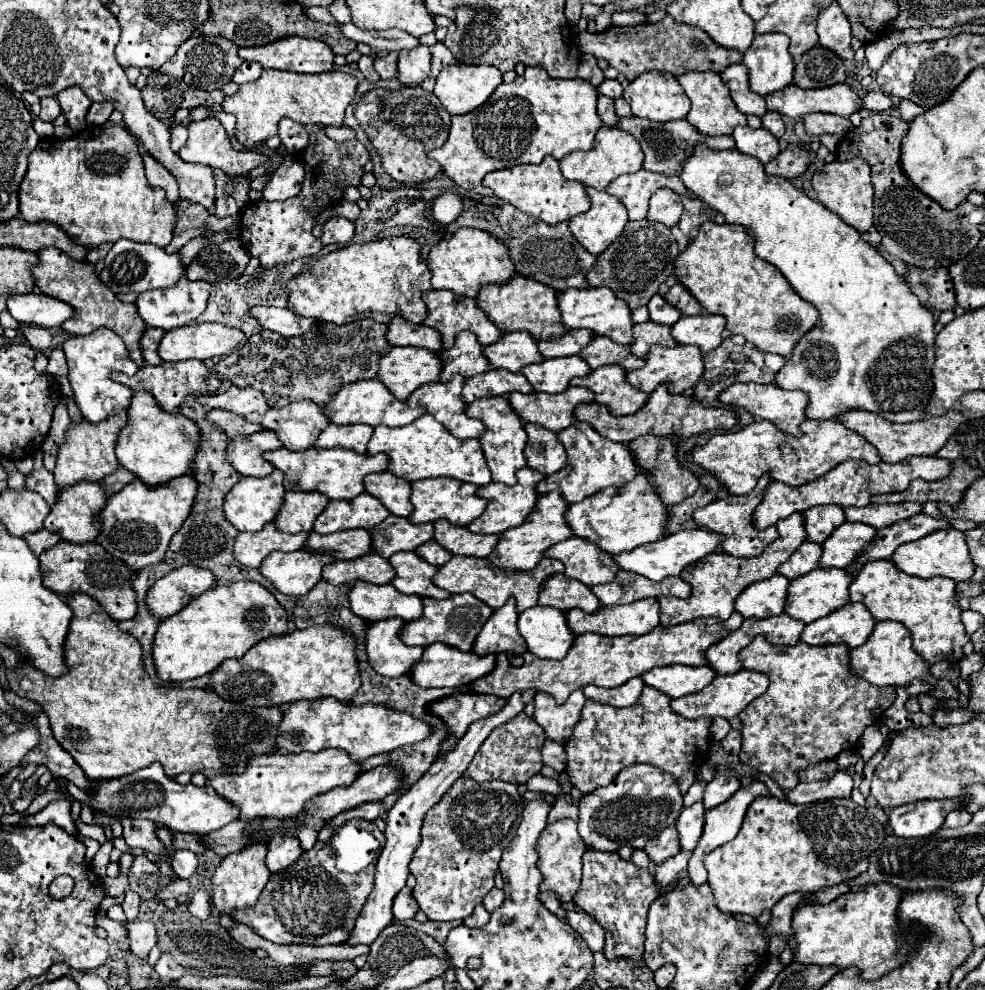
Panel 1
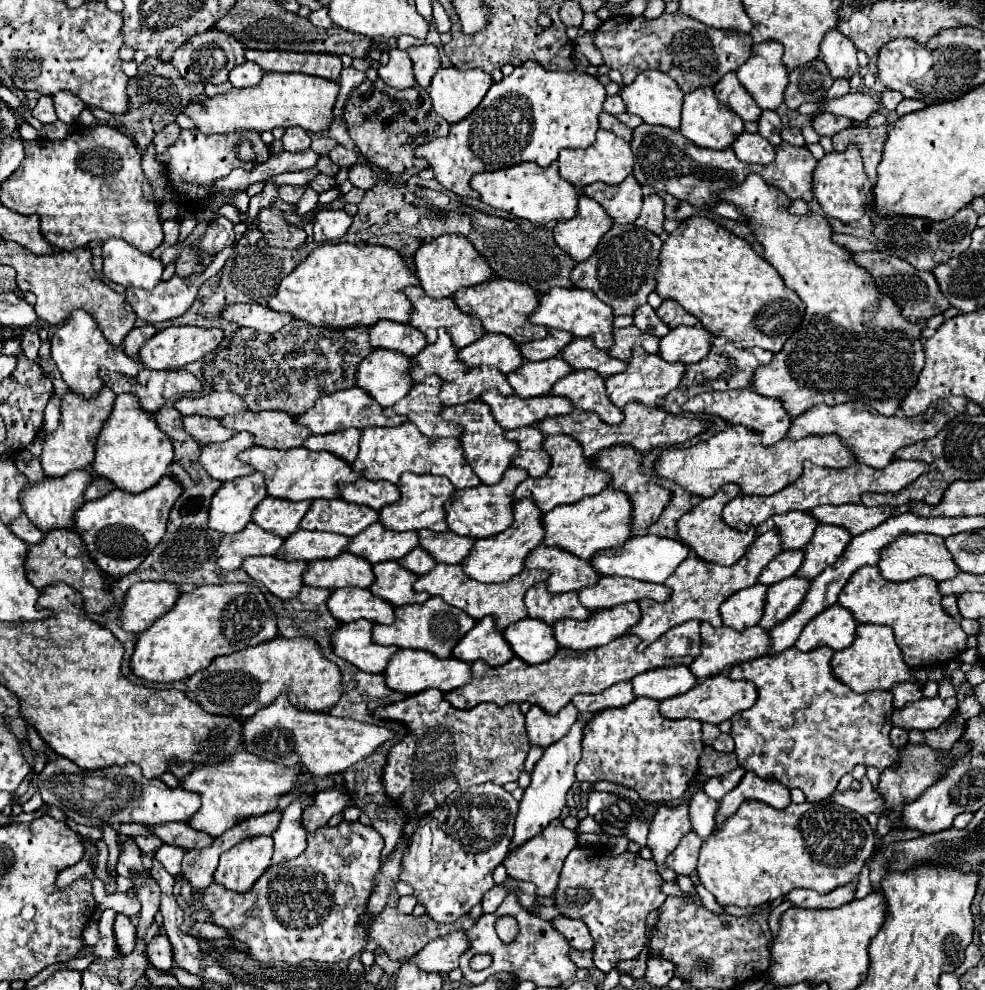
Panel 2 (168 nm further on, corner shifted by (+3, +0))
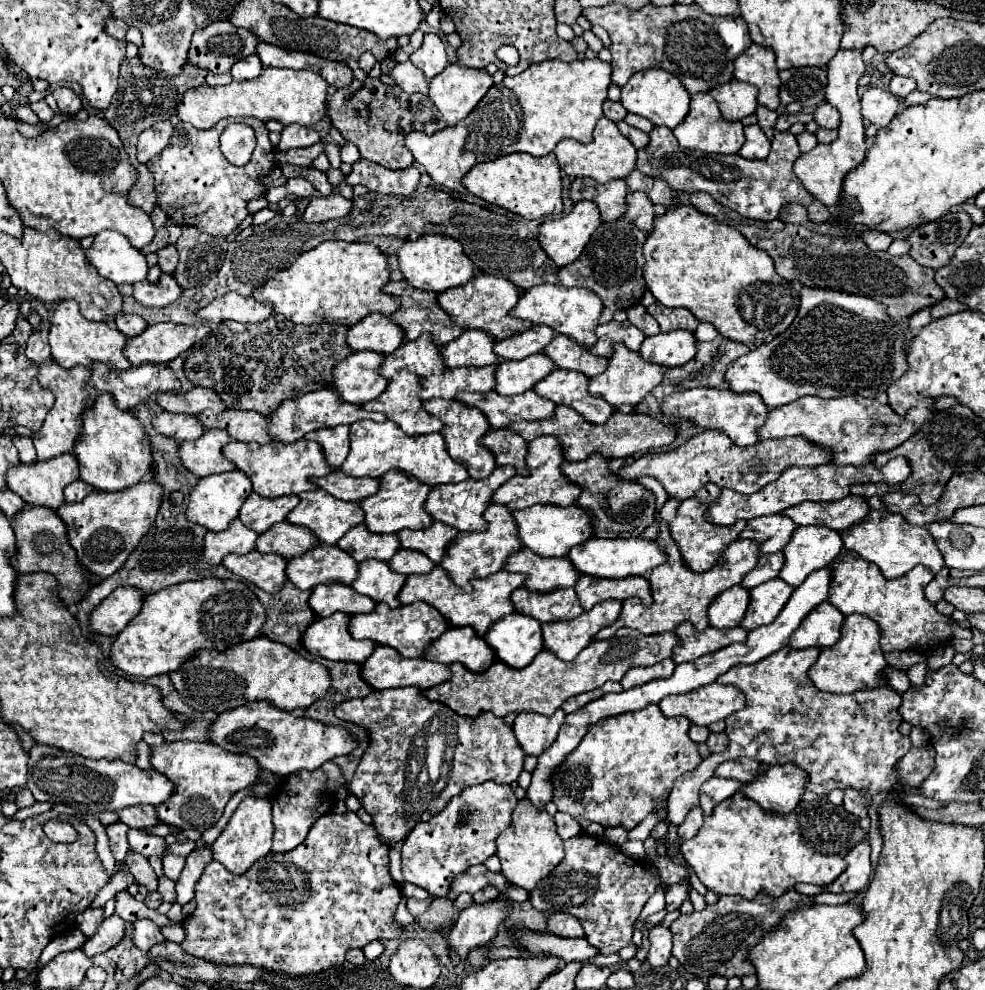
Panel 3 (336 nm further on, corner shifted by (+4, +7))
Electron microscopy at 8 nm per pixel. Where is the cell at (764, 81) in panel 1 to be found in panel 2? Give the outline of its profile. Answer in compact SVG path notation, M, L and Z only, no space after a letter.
M776 40L754 44L750 58L736 70L736 76L762 110L776 110L784 102L784 90L788 86L788 70L782 64L782 44Z

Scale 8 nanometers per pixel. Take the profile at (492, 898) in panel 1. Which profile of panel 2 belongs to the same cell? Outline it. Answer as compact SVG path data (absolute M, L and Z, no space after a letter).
M496 884L494 888L490 888L484 898L482 898L482 908L484 912L496 912L496 908L502 904L504 896L508 894L508 890L502 884Z

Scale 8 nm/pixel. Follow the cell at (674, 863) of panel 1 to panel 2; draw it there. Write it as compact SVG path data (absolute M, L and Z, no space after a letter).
M688 832L680 840L678 848L666 858L666 866L672 868L676 874L694 874L700 844L702 844L702 838L698 838L694 832Z

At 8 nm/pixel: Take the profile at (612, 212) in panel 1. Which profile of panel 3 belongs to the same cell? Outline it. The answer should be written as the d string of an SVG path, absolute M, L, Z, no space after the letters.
M581 201L563 219L543 221L539 225L537 237L541 249L547 251L547 257L551 257L557 267L565 267L581 255L583 247L587 245L599 223L601 219L595 203Z

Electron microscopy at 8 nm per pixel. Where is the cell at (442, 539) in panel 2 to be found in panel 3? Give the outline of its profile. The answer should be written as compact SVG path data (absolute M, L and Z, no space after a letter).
M433 521L431 527L427 527L427 529L419 529L419 531L403 529L397 533L397 537L399 537L399 543L403 549L415 549L415 551L427 555L433 563L439 563L457 533L459 531L455 527Z

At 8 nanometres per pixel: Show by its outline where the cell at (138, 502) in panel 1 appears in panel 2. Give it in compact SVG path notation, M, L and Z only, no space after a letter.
M164 476L156 486L140 492L140 494L130 494L126 490L112 490L110 494L98 498L98 500L92 500L92 502L86 502L74 516L74 522L76 522L76 532L82 536L84 544L86 544L86 550L88 554L96 560L96 564L110 576L124 576L124 574L130 574L134 572L142 560L148 556L148 552L162 540L164 532L166 532L166 522L168 522L168 516L170 516L170 510L174 506L174 502L180 498L180 484L170 478L170 476Z

